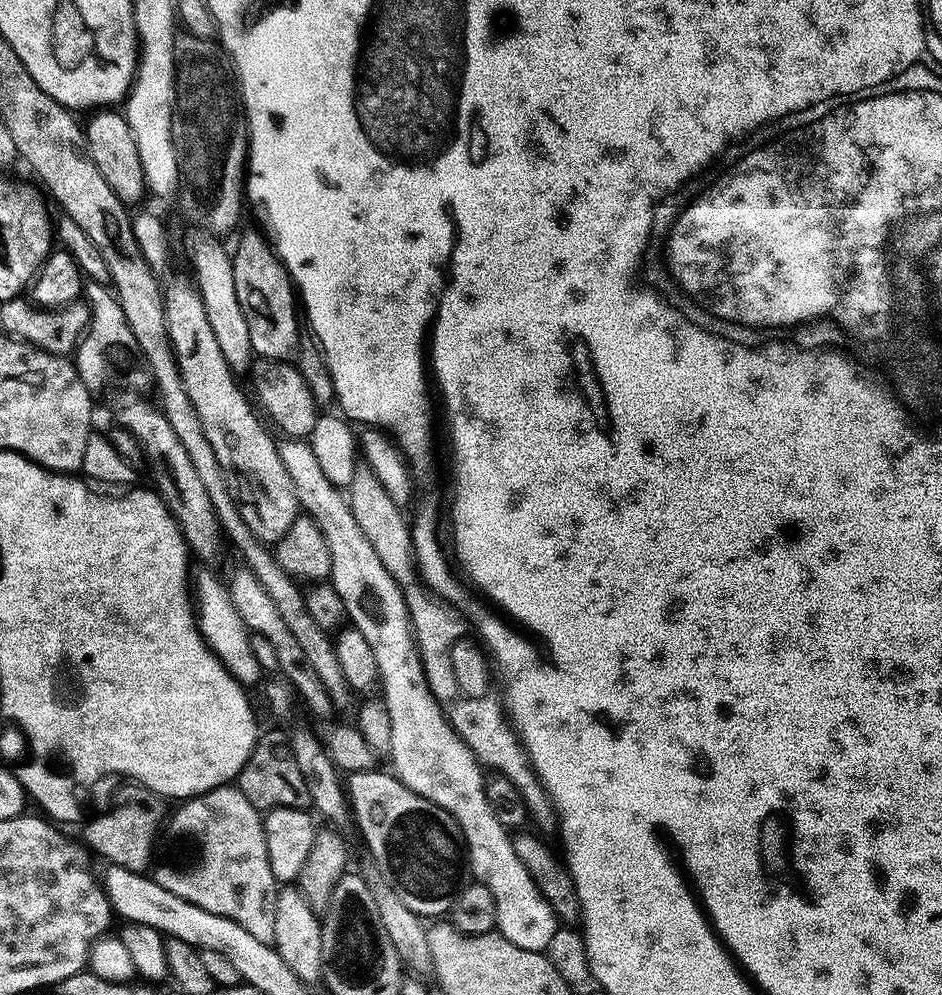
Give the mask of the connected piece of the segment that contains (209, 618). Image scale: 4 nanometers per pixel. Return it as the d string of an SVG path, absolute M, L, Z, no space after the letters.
M201 567L201 572L194 576L194 608L198 613L200 632L204 635L204 643L211 652L222 661L228 673L245 686L256 684L266 676L265 670L259 665L251 646L253 633L248 631L246 622L242 622L242 614L238 614L238 606L234 606L228 585L223 579L215 576L213 569Z

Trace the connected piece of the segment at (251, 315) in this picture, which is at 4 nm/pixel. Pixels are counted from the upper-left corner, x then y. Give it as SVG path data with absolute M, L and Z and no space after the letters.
M248 232L241 238L240 245L234 248L234 290L238 290L242 314L246 314L246 322L250 326L253 353L268 362L288 362L300 348L302 316L298 311L298 293L284 263L276 257L276 249L271 243L261 240Z

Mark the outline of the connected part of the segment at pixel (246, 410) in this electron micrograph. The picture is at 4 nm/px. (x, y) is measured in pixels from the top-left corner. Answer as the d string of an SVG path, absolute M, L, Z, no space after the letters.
M191 283L188 284L172 284L169 287L167 285L164 293L168 337L172 340L176 365L180 367L186 394L190 394L190 402L194 406L194 410L198 412L198 418L202 420L202 430L206 434L206 438L210 438L210 446L214 446L214 454L218 454L218 462L226 474L232 497L236 499L236 505L242 518L246 518L246 526L250 526L250 530L254 530L254 534L263 544L275 546L280 543L282 538L286 538L290 526L294 526L294 522L302 514L298 494L294 490L294 482L290 482L290 474L280 457L280 444L278 440L275 440L277 437L266 427L265 421L258 415L253 401L249 397L248 401L244 397L243 390L236 385L237 377L222 354L222 346L218 346L218 338L214 338L210 318L206 318L204 299Z

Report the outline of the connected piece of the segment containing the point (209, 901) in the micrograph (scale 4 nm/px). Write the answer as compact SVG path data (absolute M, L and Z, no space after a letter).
M225 786L215 788L205 796L197 796L195 800L181 803L176 813L171 813L172 829L168 836L172 840L173 860L164 866L155 867L154 879L164 890L172 892L174 896L192 903L210 914L225 916L236 923L240 923L250 934L258 938L261 943L275 945L274 914L276 913L276 898L278 885L274 874L270 870L270 854L266 850L266 834L264 820L250 802L240 793L239 787Z

